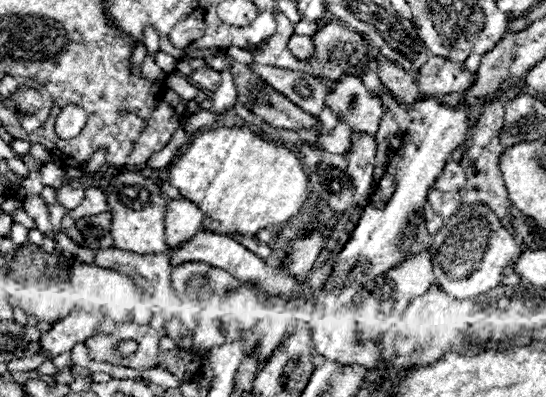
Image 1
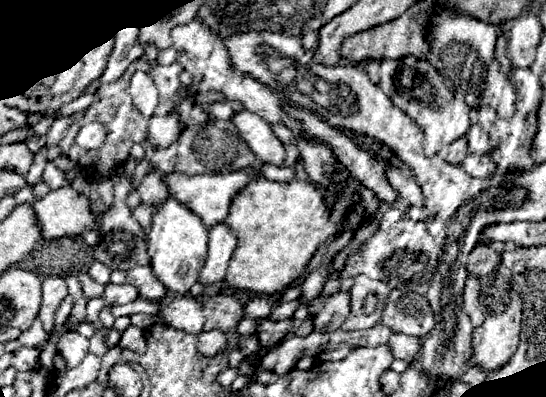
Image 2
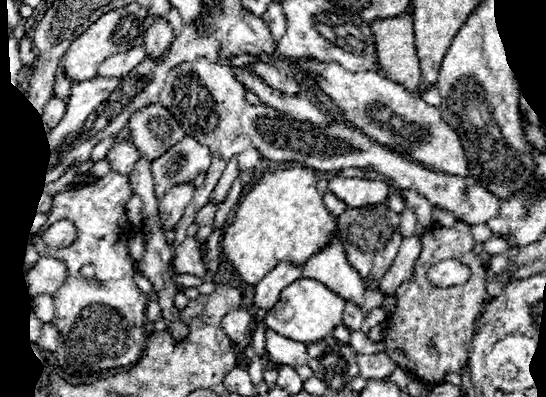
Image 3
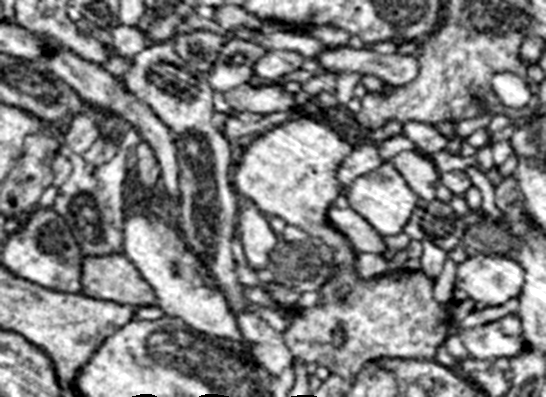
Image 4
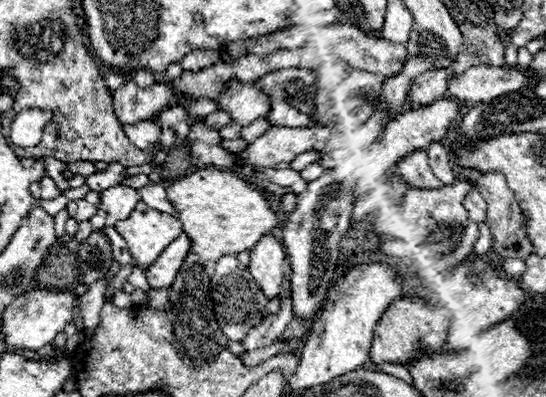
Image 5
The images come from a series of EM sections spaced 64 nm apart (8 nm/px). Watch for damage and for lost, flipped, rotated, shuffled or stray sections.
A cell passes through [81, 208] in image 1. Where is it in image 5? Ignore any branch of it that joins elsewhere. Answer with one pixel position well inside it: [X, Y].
[117, 202]

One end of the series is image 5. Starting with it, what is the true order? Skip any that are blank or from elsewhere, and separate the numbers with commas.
5, 4, 3, 2, 1

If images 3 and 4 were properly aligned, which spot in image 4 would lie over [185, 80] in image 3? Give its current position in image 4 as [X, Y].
[150, 69]

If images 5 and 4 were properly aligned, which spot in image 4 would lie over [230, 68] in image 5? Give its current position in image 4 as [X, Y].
[302, 40]

